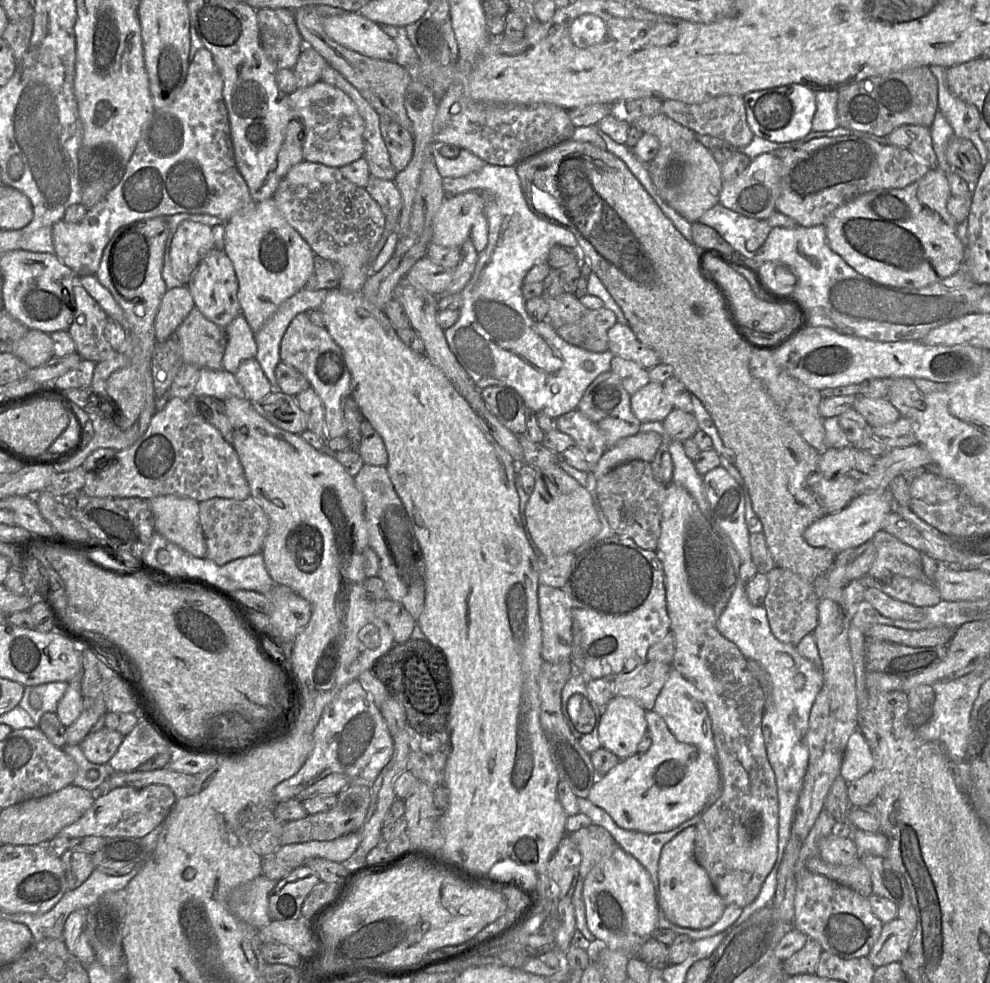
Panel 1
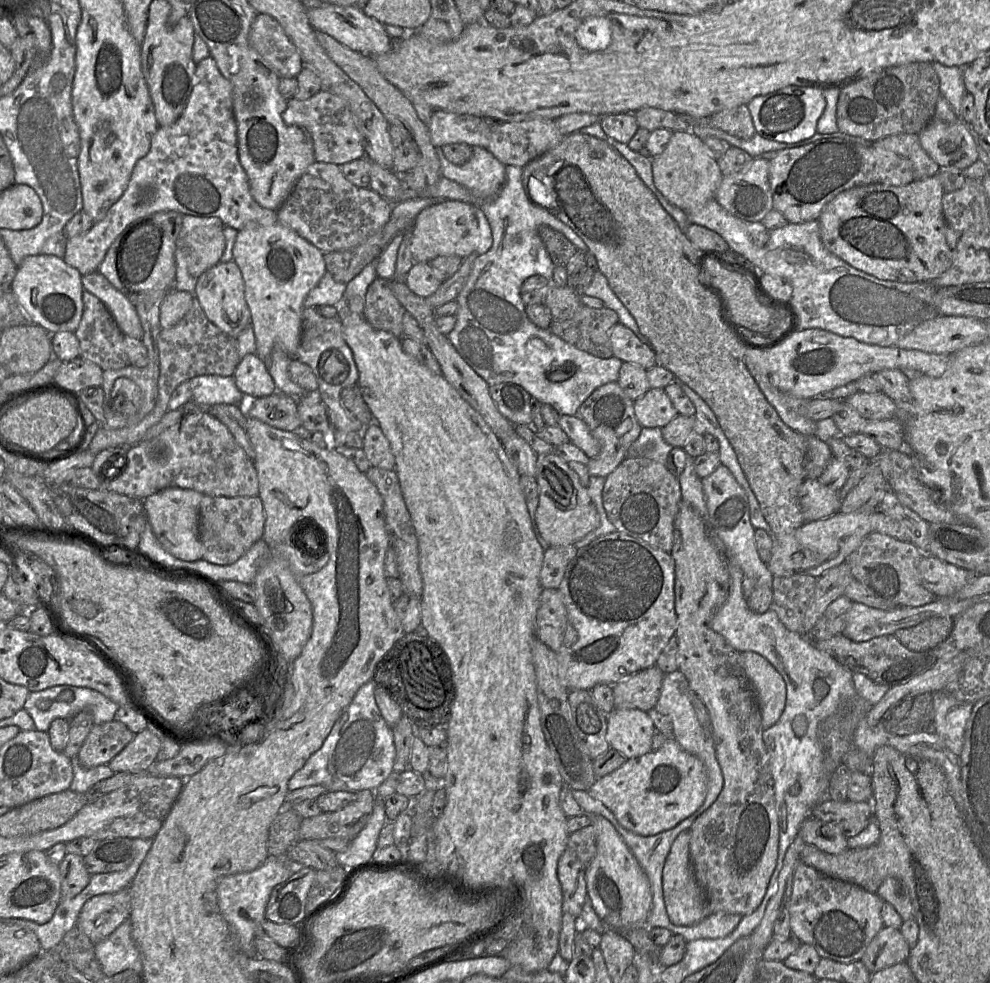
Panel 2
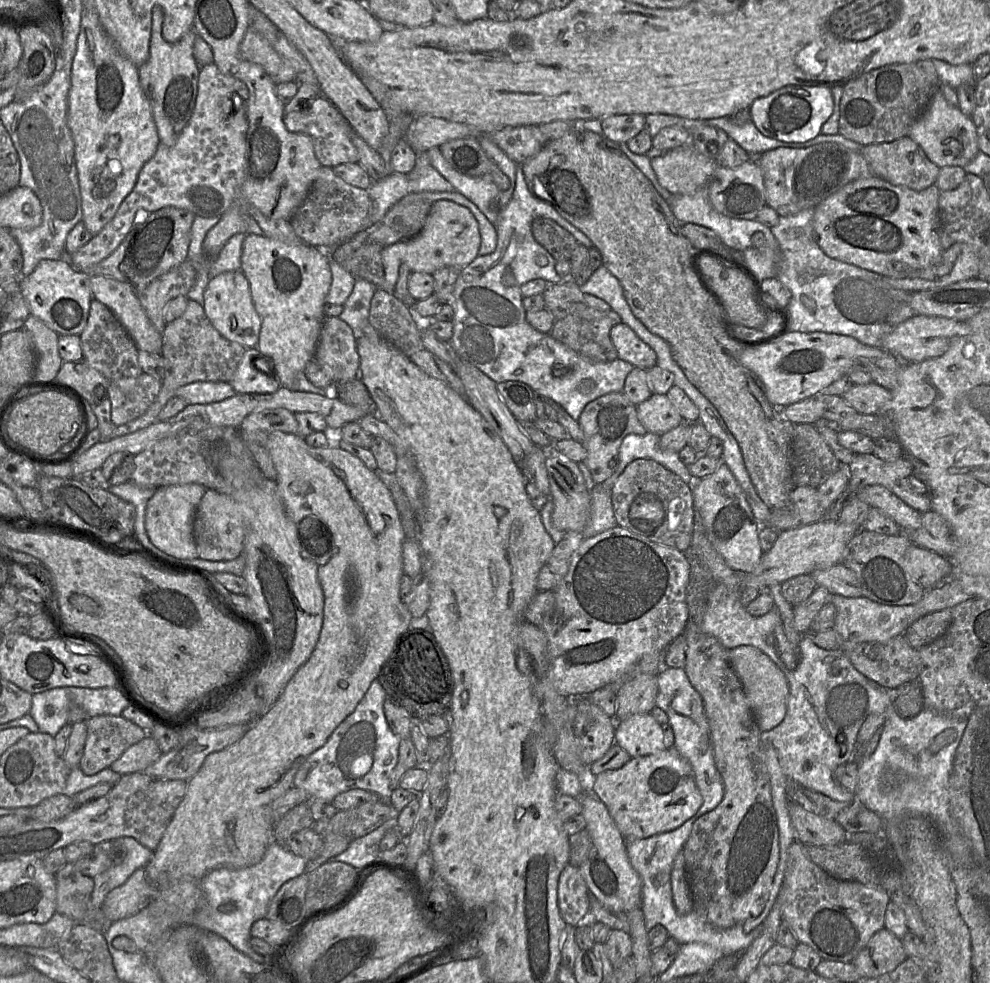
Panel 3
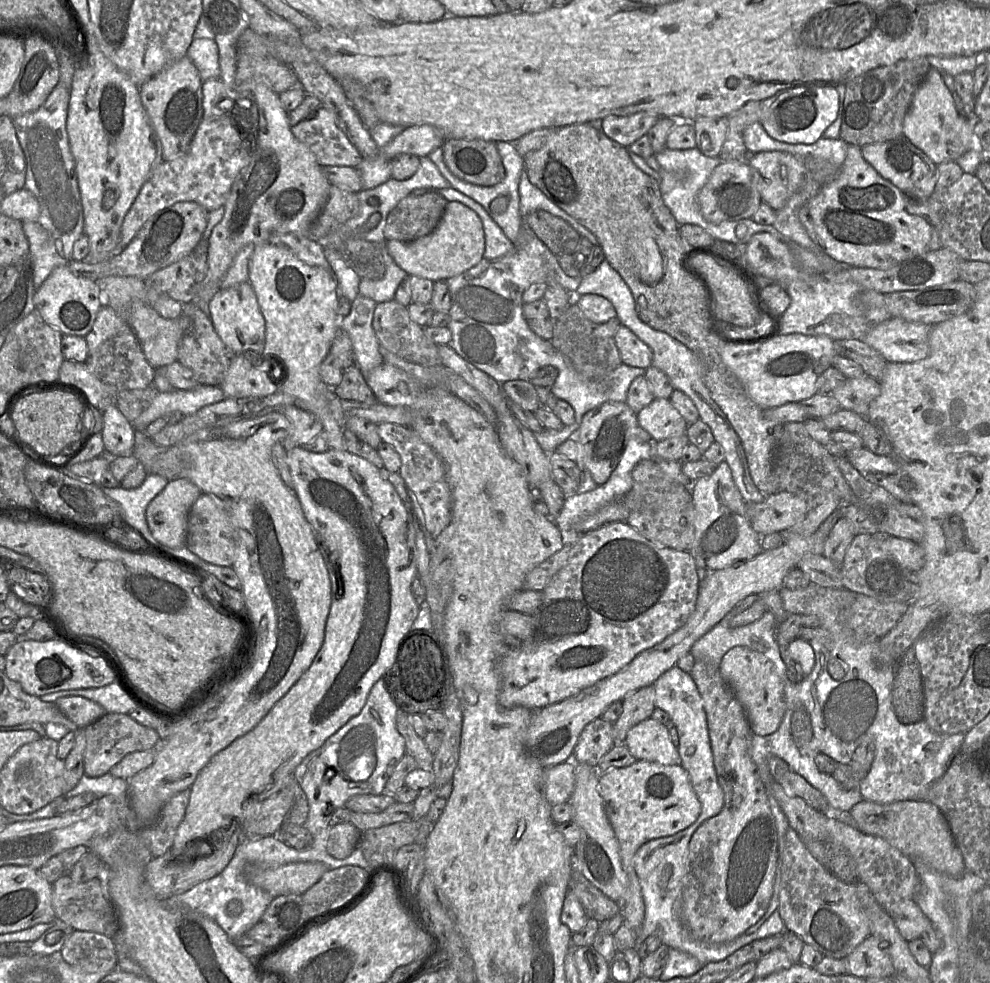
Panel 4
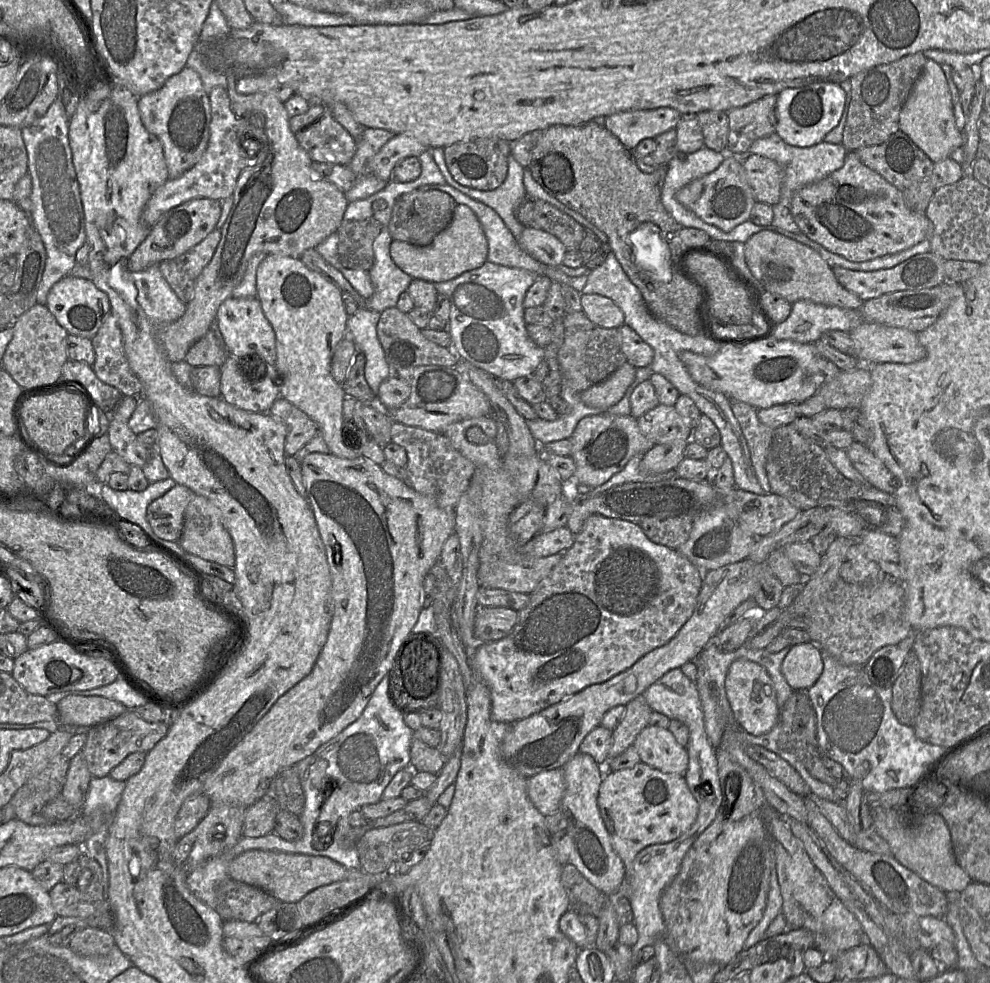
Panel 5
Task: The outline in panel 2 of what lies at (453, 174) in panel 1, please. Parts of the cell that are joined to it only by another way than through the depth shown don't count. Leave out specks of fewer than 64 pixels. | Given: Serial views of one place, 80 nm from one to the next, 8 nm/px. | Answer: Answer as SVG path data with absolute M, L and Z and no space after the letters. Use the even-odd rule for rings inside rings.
M472 146L472 156L463 165L451 163L436 147L443 177L467 188L476 203L492 199L499 193L506 180L506 166L492 153L480 146Z

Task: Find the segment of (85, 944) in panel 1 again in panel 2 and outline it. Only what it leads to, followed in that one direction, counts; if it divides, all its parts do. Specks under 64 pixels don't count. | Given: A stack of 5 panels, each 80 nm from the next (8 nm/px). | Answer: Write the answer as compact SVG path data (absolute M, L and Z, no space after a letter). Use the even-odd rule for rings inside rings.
M129 887L117 893L95 896L83 905L76 927L80 928L95 946L129 918L130 906L131 892Z

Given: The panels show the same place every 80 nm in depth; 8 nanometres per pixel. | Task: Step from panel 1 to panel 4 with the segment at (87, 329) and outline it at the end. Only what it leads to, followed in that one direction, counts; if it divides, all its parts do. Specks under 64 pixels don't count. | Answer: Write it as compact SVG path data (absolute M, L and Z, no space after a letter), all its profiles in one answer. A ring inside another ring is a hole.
M109 305L101 306L85 340L88 348L86 363L102 382L118 390L143 389L153 384L156 369L147 361L133 329Z

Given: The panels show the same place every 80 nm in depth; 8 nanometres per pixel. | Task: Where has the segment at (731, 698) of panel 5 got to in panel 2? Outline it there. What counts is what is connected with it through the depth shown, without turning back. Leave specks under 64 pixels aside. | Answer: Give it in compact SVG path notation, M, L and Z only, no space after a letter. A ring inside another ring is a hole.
M753 651L741 652L741 664L752 685L761 713L763 729L780 718L786 702L786 685L782 676L763 656Z

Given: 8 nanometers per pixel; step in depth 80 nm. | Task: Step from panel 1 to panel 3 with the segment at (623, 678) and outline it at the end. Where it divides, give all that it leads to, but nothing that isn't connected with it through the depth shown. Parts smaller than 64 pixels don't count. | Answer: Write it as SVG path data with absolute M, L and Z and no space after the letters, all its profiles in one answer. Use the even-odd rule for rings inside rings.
M640 674L624 681L616 691L616 722L634 714L647 714L656 706L657 675Z

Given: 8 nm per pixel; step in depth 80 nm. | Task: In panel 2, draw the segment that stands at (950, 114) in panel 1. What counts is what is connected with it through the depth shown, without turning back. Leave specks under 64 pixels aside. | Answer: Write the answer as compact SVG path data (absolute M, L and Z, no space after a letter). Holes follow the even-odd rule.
M939 62L932 64L940 81L940 94L948 101L954 113L960 119L961 102L966 93L963 80L963 67L945 66Z

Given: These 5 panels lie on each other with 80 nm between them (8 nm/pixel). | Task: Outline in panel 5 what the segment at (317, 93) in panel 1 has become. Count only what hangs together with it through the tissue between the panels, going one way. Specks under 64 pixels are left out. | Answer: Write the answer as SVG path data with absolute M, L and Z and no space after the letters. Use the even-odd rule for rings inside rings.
M326 110L317 122L295 133L295 138L313 162L348 165L356 151L353 137Z

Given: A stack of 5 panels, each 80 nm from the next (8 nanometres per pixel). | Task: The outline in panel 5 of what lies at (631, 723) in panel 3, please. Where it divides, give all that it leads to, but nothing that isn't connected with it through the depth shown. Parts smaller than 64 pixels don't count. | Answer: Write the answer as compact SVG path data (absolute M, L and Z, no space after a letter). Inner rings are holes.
M648 725L632 746L643 763L663 773L684 776L688 767L686 746L679 745L668 729Z

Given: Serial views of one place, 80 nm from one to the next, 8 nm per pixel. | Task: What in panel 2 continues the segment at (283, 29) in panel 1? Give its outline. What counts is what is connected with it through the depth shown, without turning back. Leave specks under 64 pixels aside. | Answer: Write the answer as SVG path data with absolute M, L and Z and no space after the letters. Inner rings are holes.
M268 14L256 15L249 31L248 42L278 78L296 78L305 66L281 25Z

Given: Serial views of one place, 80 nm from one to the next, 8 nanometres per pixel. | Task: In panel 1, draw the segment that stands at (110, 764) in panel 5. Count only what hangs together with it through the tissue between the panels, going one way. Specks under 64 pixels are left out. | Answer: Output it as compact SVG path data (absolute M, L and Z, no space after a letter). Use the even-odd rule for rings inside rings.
M103 727L90 733L79 744L85 758L93 764L106 764L117 752L125 736L117 731Z

